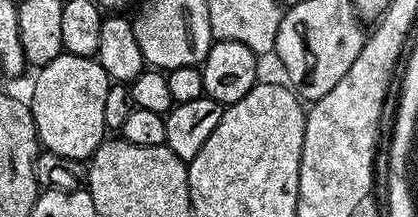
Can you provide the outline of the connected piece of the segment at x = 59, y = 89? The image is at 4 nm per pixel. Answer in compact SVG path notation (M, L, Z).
M61 52L50 64L39 67L35 74L30 109L39 145L60 157L91 159L106 138L104 109L110 79L102 64L95 57Z

